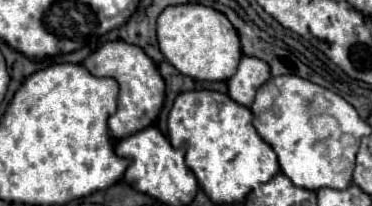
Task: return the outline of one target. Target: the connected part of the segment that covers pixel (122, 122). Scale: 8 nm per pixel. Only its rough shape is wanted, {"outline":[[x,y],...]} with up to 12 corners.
{"outline":[[109,41],[83,61],[119,83],[115,139],[155,123],[165,81],[143,49]]}

